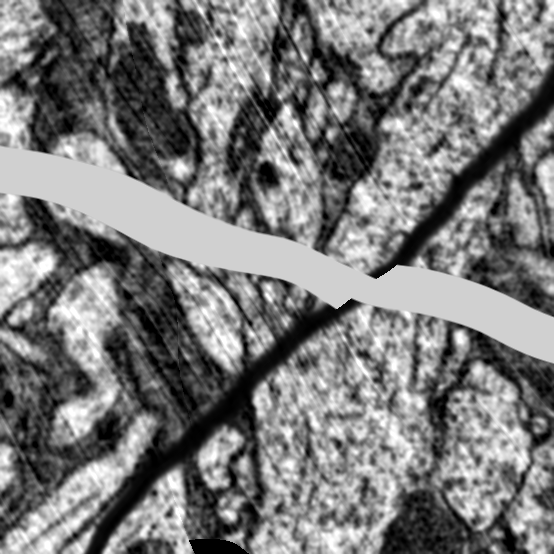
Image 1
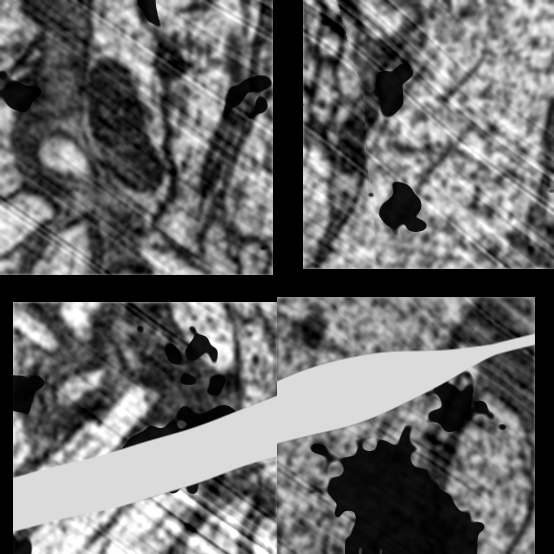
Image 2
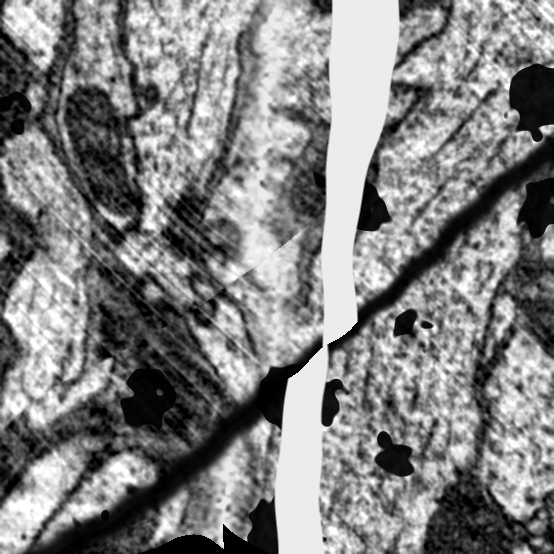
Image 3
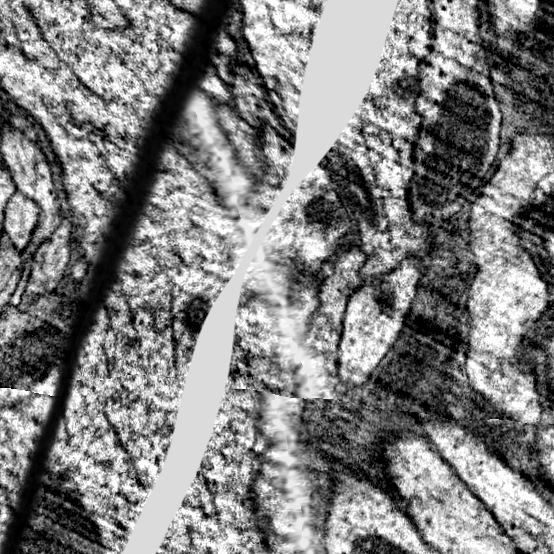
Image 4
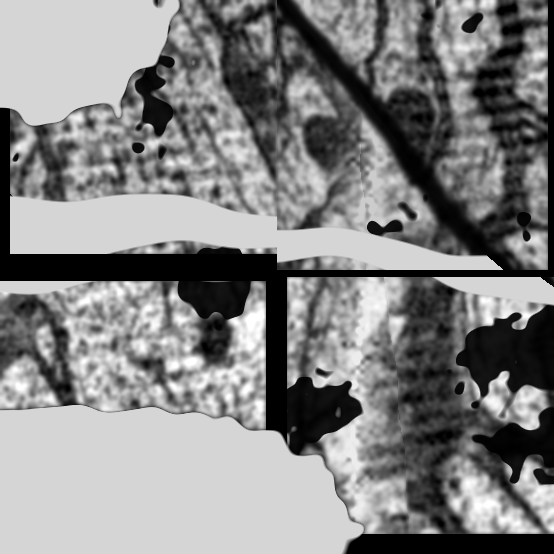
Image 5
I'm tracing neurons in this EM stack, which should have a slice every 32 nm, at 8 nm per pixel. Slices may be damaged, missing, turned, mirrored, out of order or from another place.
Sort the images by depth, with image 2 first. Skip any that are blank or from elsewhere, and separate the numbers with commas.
2, 1, 4, 3, 5

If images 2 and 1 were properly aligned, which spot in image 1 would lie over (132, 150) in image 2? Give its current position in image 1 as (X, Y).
(154, 116)

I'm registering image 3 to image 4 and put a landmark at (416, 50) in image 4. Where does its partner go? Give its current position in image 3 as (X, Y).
(138, 56)

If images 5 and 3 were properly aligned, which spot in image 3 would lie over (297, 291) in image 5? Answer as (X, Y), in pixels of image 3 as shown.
(296, 343)

